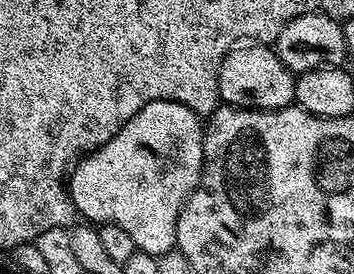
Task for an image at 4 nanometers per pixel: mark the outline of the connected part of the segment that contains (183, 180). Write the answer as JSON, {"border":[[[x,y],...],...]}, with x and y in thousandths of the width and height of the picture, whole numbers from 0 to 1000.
{"border":[[[441,365],[407,380],[407,394],[395,394],[395,409],[384,409],[384,423],[373,423],[373,438],[362,438],[328,482],[328,496],[316,496],[316,511],[305,511],[291,533],[271,547],[257,547],[251,562],[223,573],[215,602],[192,635],[192,690],[198,723],[209,737],[209,763],[223,785],[232,781],[246,814],[285,818],[339,818],[339,832],[350,832],[350,847],[362,847],[362,861],[373,861],[381,901],[407,920],[438,934],[477,927],[503,894],[497,876],[497,818],[508,803],[508,774],[520,759],[520,745],[531,730],[531,715],[559,679],[559,661],[571,639],[571,496],[576,485],[573,434],[554,409],[542,409],[542,394],[531,394],[506,372],[477,372],[475,365]]]}

